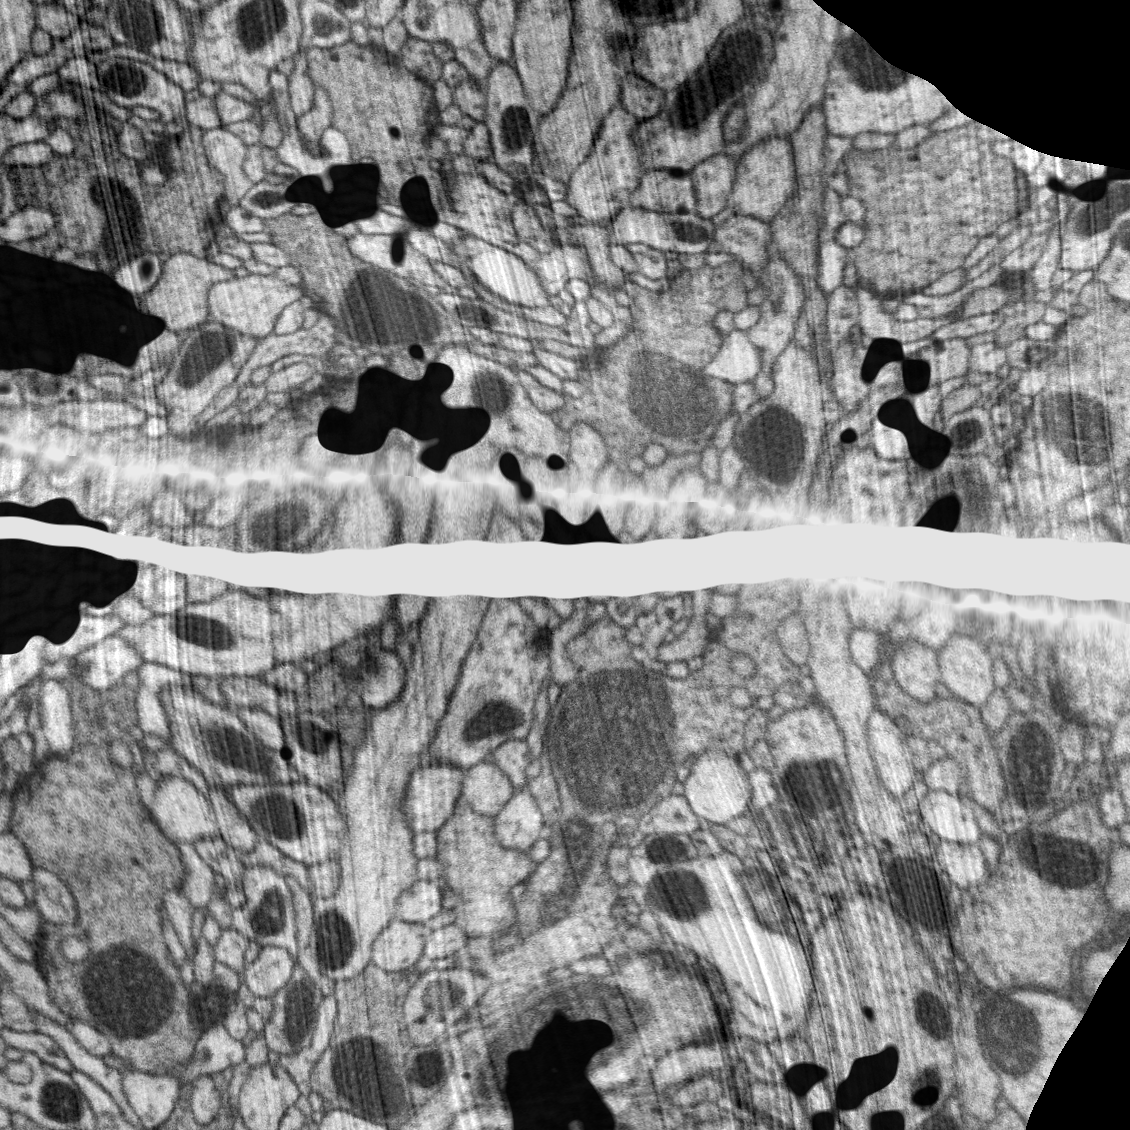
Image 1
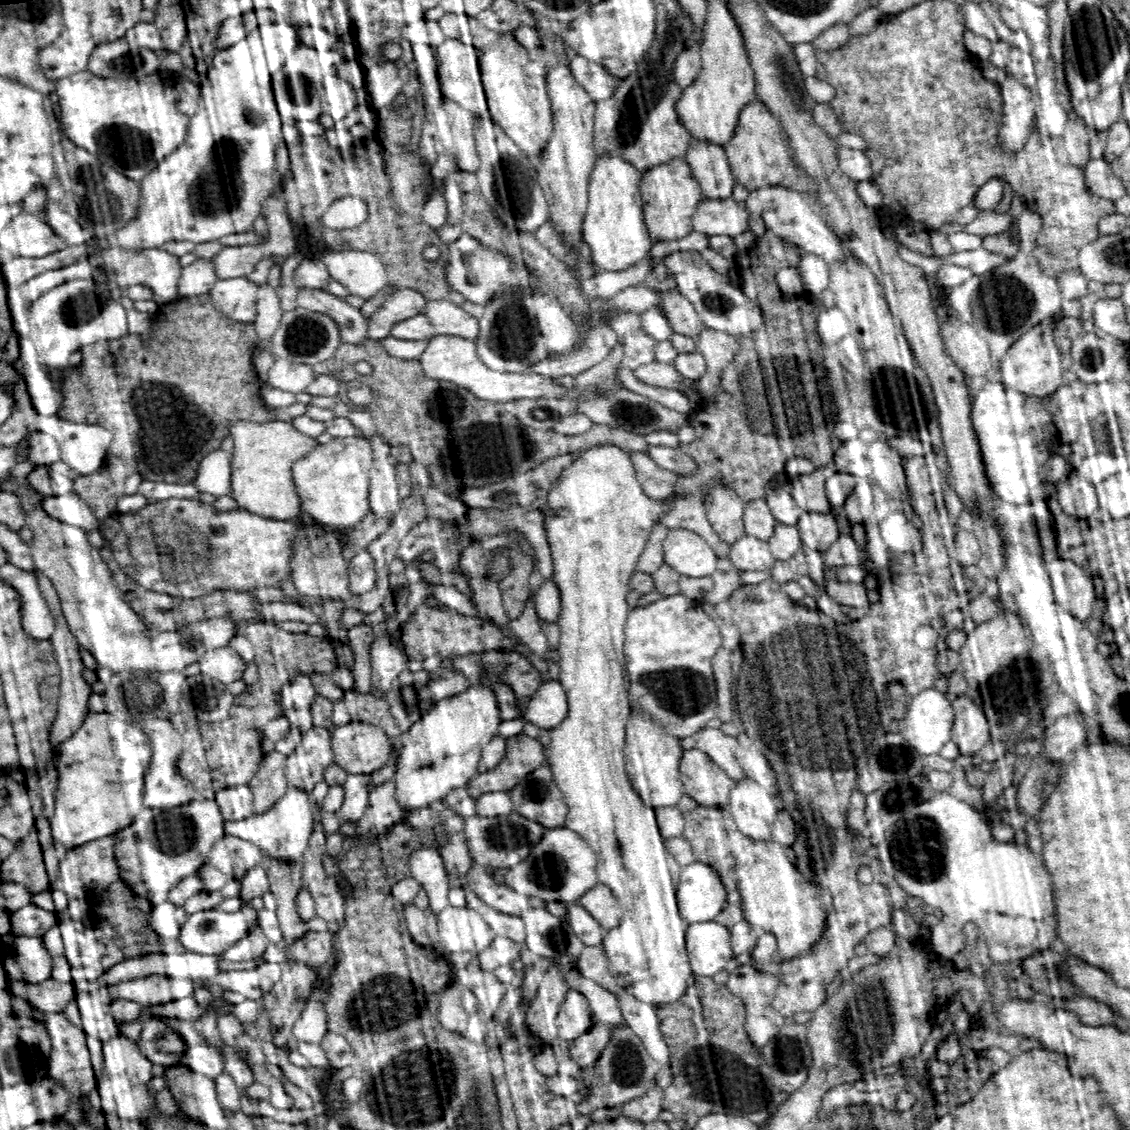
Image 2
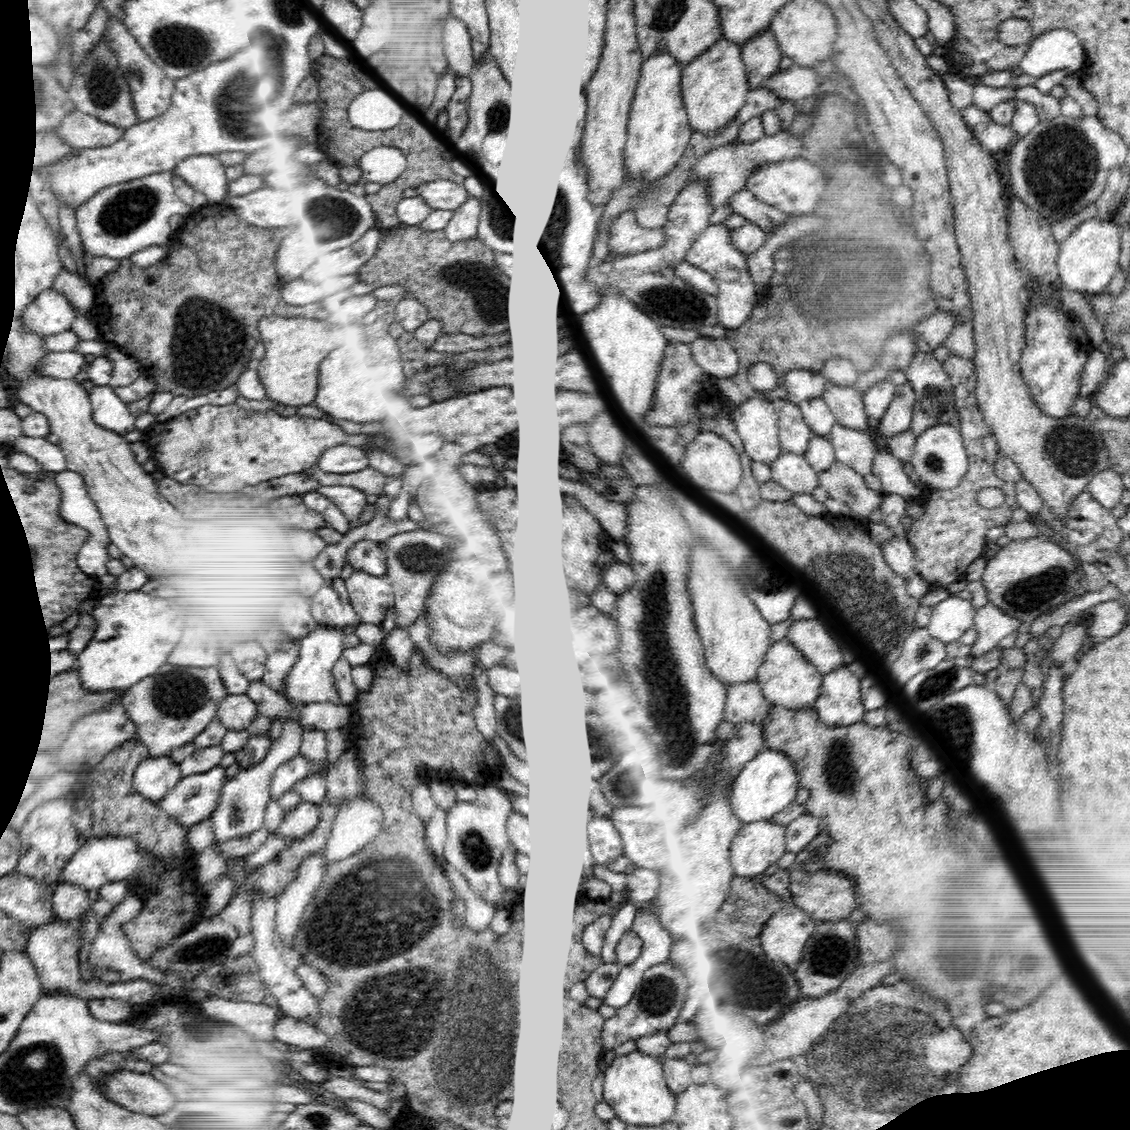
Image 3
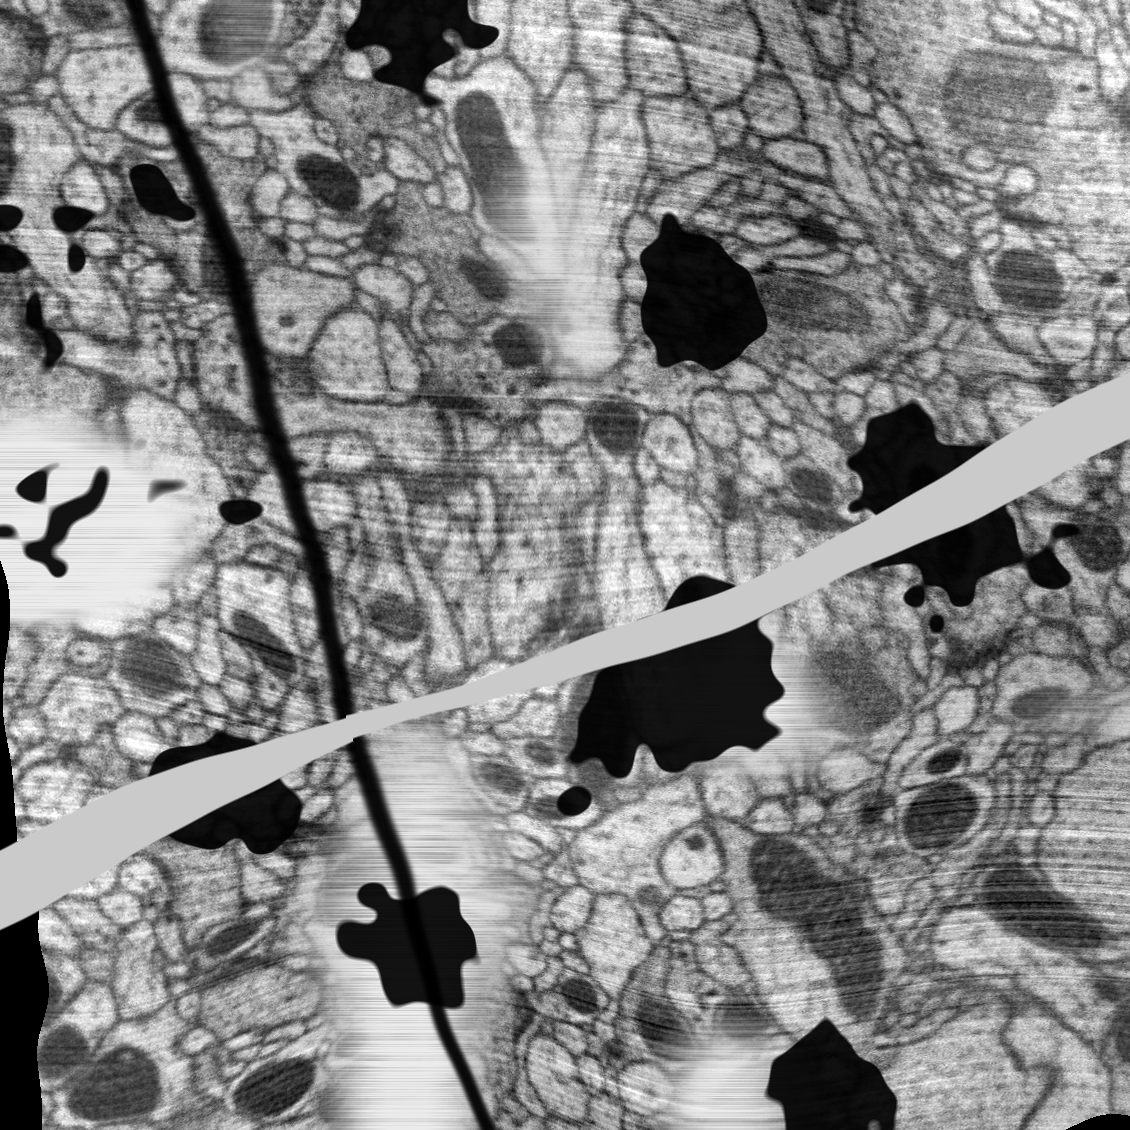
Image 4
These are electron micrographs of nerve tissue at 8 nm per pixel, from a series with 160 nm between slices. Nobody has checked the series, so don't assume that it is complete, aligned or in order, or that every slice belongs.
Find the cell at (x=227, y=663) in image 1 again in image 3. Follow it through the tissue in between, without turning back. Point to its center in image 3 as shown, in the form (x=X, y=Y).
(x=460, y=611)

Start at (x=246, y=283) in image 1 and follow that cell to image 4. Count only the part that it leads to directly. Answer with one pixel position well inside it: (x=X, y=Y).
(x=347, y=361)

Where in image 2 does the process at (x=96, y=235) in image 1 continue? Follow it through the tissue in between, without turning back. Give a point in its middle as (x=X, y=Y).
(x=169, y=401)

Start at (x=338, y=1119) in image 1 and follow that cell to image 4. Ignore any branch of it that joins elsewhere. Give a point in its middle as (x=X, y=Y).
(x=645, y=1088)

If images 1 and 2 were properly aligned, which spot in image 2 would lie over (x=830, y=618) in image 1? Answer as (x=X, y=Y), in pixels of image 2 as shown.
(x=989, y=509)

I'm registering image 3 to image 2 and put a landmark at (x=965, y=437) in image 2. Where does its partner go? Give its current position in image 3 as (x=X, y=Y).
(x=1006, y=341)

